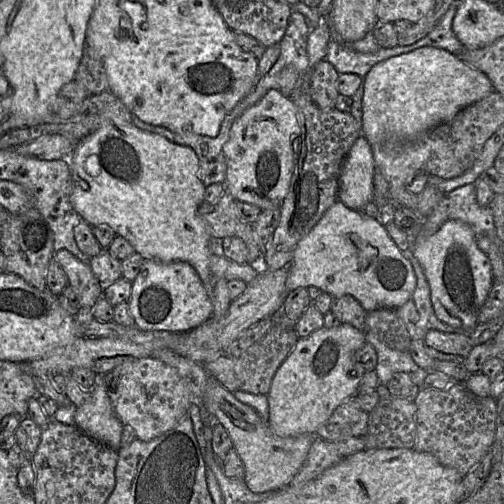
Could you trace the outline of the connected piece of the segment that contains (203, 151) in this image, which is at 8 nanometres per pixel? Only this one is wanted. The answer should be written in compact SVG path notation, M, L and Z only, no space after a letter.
M233 109L227 113L221 122L219 132L214 137L198 135L192 132L177 133L162 126L143 122L132 114L133 125L139 129L159 134L173 143L190 147L199 161L199 178L205 187L214 183L225 185L227 164L223 147L228 141L231 124L236 119L232 117Z

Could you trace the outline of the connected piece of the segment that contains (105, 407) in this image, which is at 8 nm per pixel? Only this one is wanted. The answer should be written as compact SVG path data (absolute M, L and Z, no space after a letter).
M97 374L90 393L89 400L76 408L74 425L94 440L118 451L123 424L113 410L104 375Z

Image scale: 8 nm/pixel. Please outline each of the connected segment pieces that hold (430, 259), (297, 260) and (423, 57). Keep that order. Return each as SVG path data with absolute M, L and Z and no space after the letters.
M448 220L436 233L412 248L430 286L436 317L455 328L457 333L471 336L493 285L490 260L477 246L472 229L462 221Z
M335 202L312 230L298 243L288 266L287 292L316 286L332 297L350 295L367 311L396 309L408 300L417 278L385 227L377 220L365 220L356 210Z
M421 47L381 61L363 81L362 135L370 144L391 136L415 139L495 91L485 73L439 47Z

